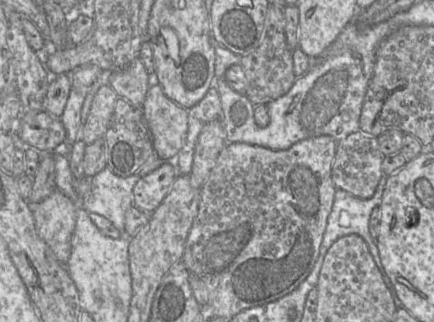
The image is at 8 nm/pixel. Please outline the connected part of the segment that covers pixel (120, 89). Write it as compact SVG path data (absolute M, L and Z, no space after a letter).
M139 57L125 68L108 75L108 84L118 97L139 108L142 107L149 89L148 80L149 73Z

